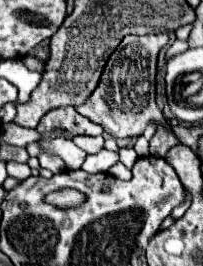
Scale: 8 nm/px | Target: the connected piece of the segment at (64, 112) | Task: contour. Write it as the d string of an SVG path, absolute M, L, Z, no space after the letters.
M61 107L49 111L37 125L37 131L41 133L41 139L51 139L51 129L65 129L69 135L101 135L101 127L87 117L81 117L73 107Z

